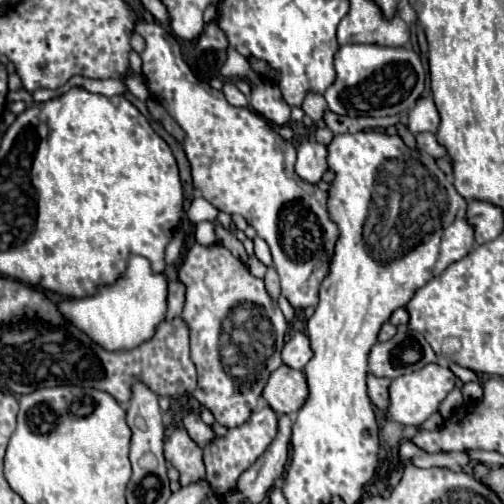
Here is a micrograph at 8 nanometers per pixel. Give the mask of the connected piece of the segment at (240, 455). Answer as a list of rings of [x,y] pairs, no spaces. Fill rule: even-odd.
[[[263,405],[251,413],[245,425],[229,429],[225,437],[213,439],[203,449],[203,463],[207,469],[207,481],[211,483],[213,489],[217,489],[215,493],[225,493],[227,489],[231,489],[237,483],[239,475],[265,453],[265,449],[271,445],[275,435],[277,435],[277,413],[271,411],[269,405]]]

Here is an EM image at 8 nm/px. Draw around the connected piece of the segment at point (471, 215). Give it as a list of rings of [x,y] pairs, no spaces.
[[[469,201],[467,219],[475,227],[475,241],[487,243],[503,231],[503,211],[487,201]]]

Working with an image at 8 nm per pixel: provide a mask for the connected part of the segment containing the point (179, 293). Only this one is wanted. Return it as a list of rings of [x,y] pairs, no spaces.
[[[179,279],[169,283],[169,307],[167,307],[167,319],[175,319],[183,311],[183,299],[185,299],[185,287],[179,283]]]

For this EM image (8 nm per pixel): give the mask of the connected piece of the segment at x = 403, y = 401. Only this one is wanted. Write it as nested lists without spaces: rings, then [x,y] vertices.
[[[429,363],[427,367],[413,371],[411,375],[401,375],[399,379],[393,379],[391,387],[389,387],[389,395],[391,395],[389,415],[391,415],[391,419],[397,423],[403,423],[403,425],[423,423],[431,413],[435,413],[439,409],[439,403],[455,387],[455,381],[457,381],[457,377],[453,375],[453,371],[439,363]]]

